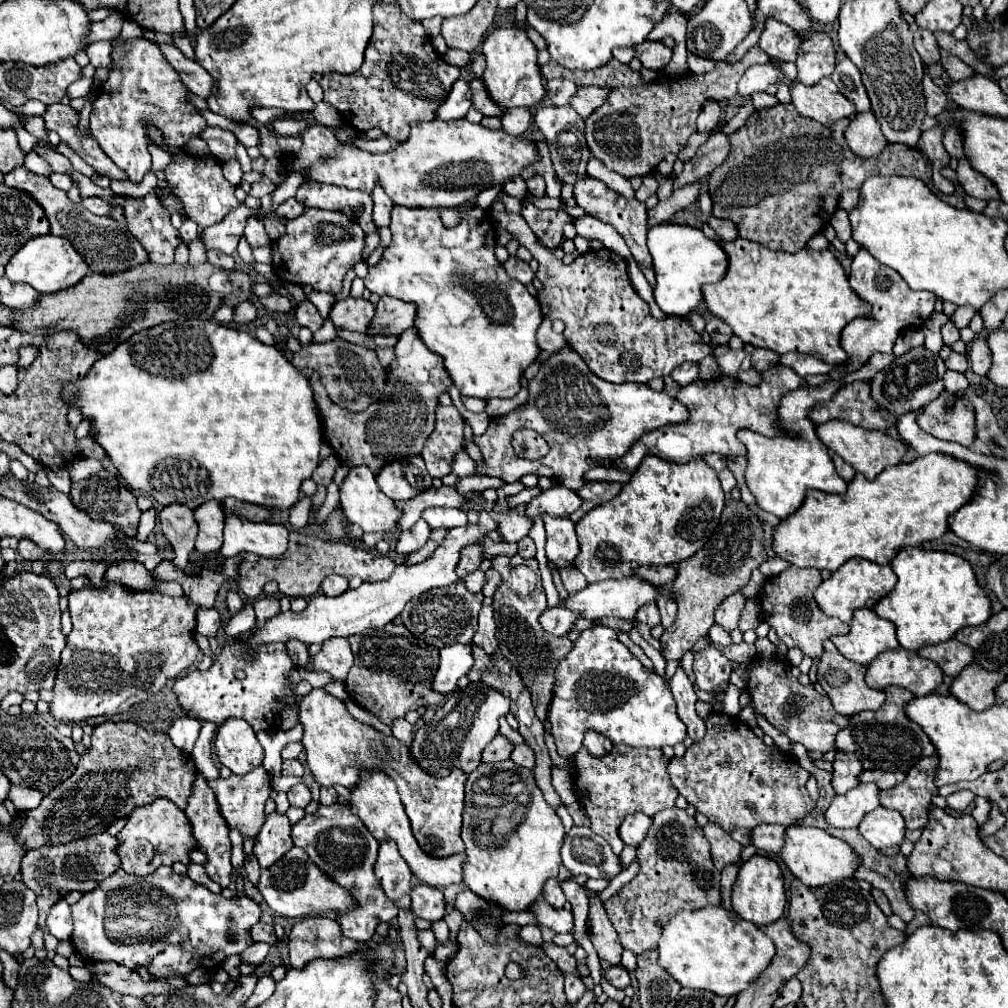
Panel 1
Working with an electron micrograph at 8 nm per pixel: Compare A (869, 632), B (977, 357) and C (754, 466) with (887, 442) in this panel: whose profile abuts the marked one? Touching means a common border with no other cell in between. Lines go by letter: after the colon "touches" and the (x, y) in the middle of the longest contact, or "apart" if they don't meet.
A: apart
B: apart
C: touches (823, 443)

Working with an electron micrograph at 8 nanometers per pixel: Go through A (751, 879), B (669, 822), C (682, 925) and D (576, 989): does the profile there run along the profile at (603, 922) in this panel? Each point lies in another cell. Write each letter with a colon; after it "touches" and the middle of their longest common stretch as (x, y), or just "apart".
A: apart
B: touches (612, 925)
C: apart
D: apart

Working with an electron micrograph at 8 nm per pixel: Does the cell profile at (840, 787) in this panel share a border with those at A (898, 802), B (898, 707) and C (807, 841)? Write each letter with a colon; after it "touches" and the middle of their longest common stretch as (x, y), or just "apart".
A: apart
B: touches (854, 755)
C: apart

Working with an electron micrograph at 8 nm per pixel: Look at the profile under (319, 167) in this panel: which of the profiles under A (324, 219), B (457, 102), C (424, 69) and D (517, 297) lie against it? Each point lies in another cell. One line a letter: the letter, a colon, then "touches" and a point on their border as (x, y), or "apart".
A: apart
B: touches (449, 120)
C: touches (411, 125)
D: touches (415, 208)

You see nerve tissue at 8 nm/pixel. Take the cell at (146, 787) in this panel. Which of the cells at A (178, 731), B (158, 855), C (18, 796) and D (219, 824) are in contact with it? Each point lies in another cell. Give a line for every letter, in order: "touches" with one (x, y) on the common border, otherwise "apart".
A: touches (176, 746)
B: touches (155, 799)
C: touches (38, 805)
D: touches (191, 790)

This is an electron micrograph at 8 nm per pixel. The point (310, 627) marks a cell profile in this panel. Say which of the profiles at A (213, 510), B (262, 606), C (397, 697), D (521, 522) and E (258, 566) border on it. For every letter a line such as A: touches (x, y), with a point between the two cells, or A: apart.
A: apart
B: touches (265, 620)
C: touches (369, 629)
D: touches (491, 517)
E: touches (381, 580)

